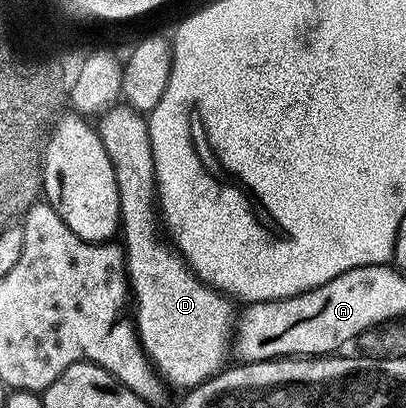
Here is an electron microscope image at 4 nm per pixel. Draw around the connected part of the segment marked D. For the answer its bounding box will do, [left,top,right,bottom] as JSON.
[95,102,233,392]

